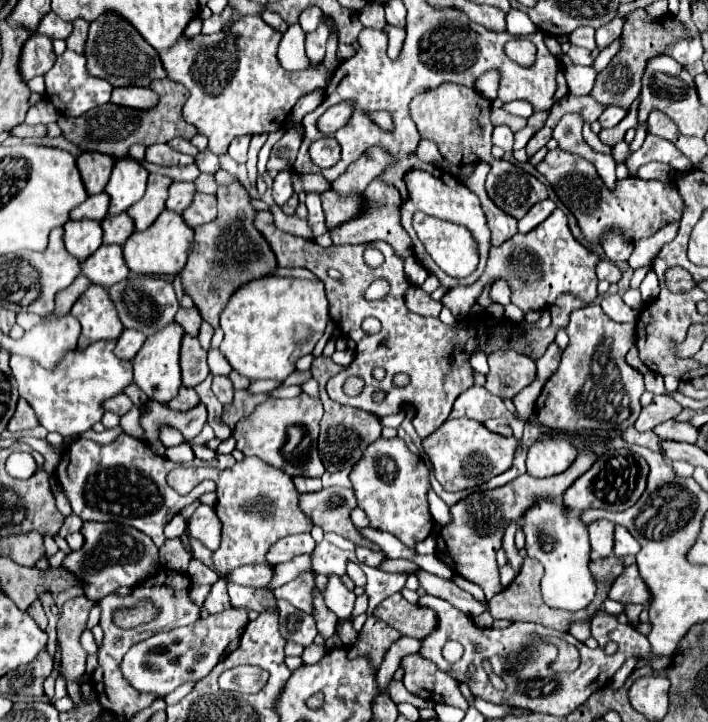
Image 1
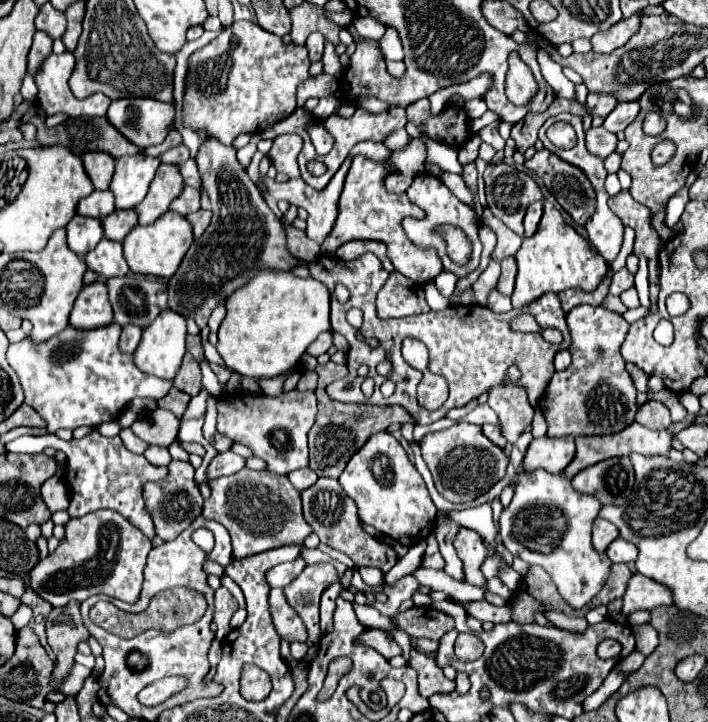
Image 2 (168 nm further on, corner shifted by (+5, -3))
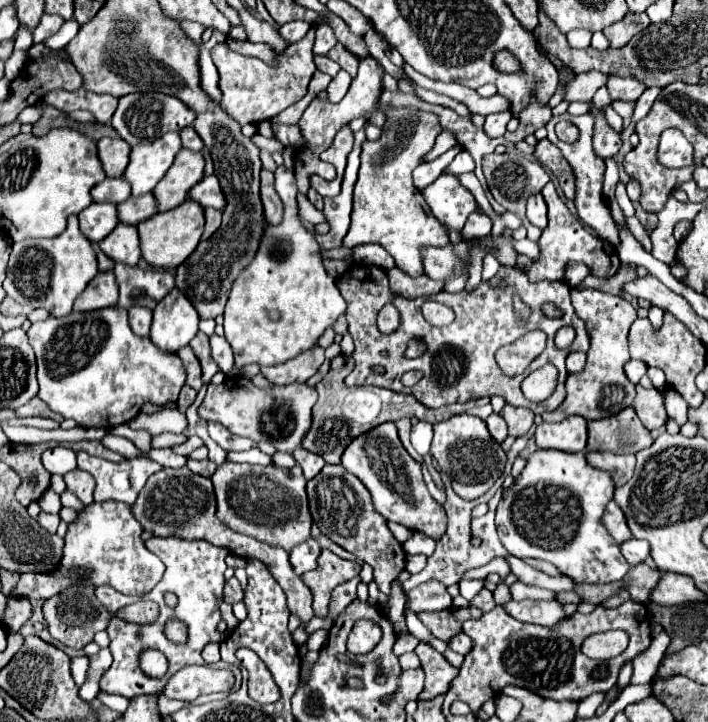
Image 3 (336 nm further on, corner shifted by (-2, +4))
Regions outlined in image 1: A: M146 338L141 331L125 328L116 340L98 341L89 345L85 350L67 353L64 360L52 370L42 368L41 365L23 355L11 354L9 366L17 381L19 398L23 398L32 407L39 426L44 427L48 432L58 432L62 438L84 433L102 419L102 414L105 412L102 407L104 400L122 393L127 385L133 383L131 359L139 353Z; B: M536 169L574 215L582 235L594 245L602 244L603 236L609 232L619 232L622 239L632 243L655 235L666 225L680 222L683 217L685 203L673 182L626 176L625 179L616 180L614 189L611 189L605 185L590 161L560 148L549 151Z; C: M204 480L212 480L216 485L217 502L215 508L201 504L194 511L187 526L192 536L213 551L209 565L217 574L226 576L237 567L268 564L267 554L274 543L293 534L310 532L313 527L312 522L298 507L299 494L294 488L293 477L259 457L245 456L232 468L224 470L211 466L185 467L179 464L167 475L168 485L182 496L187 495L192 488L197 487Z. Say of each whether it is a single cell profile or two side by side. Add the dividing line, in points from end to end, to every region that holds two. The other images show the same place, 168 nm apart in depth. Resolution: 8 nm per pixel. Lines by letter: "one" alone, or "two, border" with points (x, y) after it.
A: two, border (116, 340), (113, 352), (120, 358), (130, 361)
B: one
C: two, border (215, 508), (216, 515), (220, 521), (221, 532), (219, 547), (213, 552)

